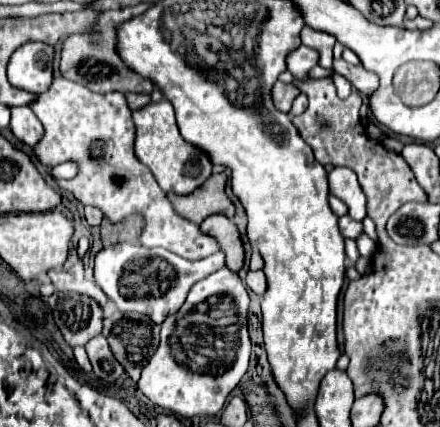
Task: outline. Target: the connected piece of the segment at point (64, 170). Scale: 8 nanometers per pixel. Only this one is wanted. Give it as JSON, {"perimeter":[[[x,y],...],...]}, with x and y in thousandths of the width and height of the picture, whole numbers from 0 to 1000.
{"perimeter":[[[141,382],[141,386],[127,386],[127,391],[118,391],[114,396],[114,410],[118,410],[118,419],[164,419],[168,410],[173,410],[173,386],[168,382]]]}

